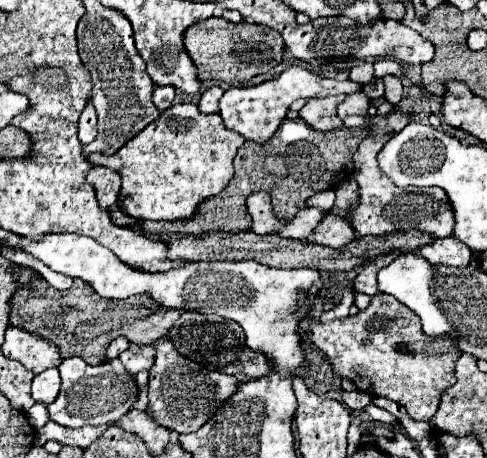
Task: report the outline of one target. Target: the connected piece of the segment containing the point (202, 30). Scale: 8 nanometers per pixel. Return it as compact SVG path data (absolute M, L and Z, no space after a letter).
M208 18L198 24L192 24L184 32L184 48L198 68L200 80L218 80L230 86L252 80L256 74L270 72L274 66L282 62L284 40L282 36L262 24L248 22L226 22L224 18Z

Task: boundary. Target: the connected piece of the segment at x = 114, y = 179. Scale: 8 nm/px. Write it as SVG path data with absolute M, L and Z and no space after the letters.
M94 166L86 174L86 180L94 186L96 198L102 208L116 204L120 192L120 174L116 170L110 170L106 166Z

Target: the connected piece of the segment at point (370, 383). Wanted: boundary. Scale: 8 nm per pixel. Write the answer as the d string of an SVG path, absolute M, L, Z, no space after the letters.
M390 294L370 296L366 310L342 320L320 322L308 318L308 328L302 336L328 356L338 378L352 380L358 390L372 396L402 404L412 420L430 422L438 410L440 396L456 384L454 366L462 356L458 342L448 334L424 334L418 316Z

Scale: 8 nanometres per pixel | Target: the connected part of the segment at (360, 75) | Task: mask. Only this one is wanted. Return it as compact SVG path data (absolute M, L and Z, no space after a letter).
M356 62L352 68L350 68L350 78L358 84L364 84L364 82L370 82L374 78L374 68L372 68L372 62Z

